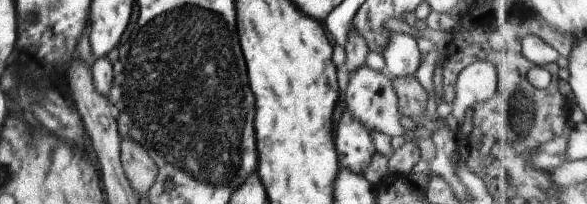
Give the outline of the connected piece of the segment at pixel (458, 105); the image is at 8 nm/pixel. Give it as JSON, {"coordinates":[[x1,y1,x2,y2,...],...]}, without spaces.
{"coordinates":[[475,60,466,65,458,73,452,113,446,118,446,124,455,132,463,123,466,109,489,101,497,88,498,75,489,60]]}

